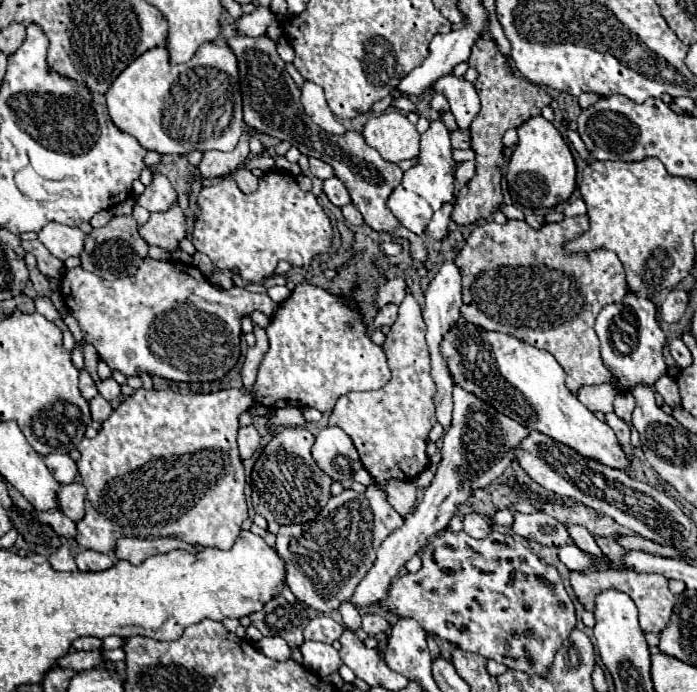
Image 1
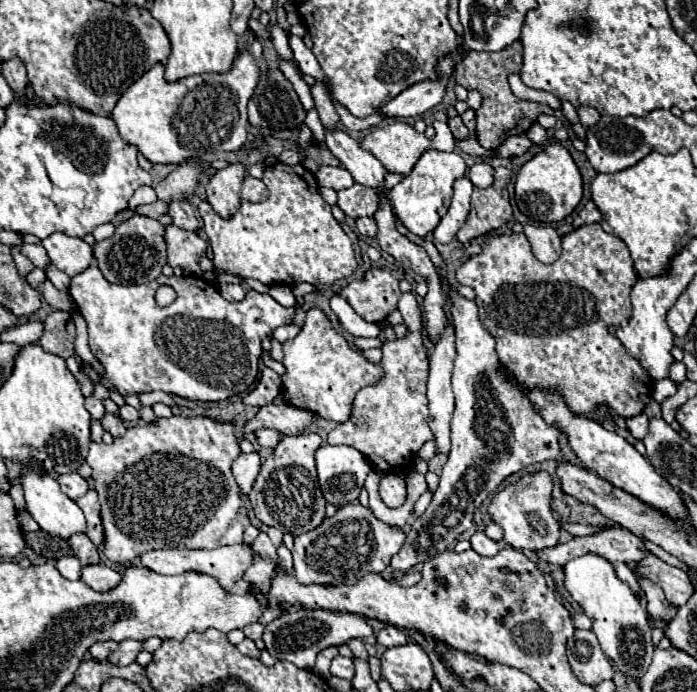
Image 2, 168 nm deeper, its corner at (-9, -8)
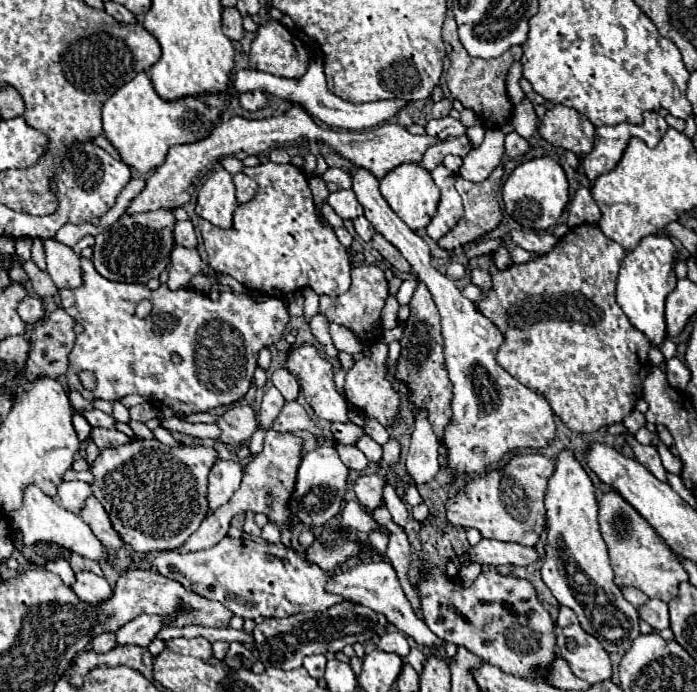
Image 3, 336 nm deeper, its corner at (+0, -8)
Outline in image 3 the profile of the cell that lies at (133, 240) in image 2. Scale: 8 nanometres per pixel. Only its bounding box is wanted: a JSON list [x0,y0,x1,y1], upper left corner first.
[93,209,175,285]

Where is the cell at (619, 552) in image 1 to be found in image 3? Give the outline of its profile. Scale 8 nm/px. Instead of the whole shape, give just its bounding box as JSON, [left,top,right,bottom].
[639,599,669,631]

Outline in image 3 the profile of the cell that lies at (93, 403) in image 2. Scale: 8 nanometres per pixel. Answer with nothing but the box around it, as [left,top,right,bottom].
[83,409,115,429]

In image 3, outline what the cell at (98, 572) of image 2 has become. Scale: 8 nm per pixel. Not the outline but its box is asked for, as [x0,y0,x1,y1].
[71,571,113,605]

